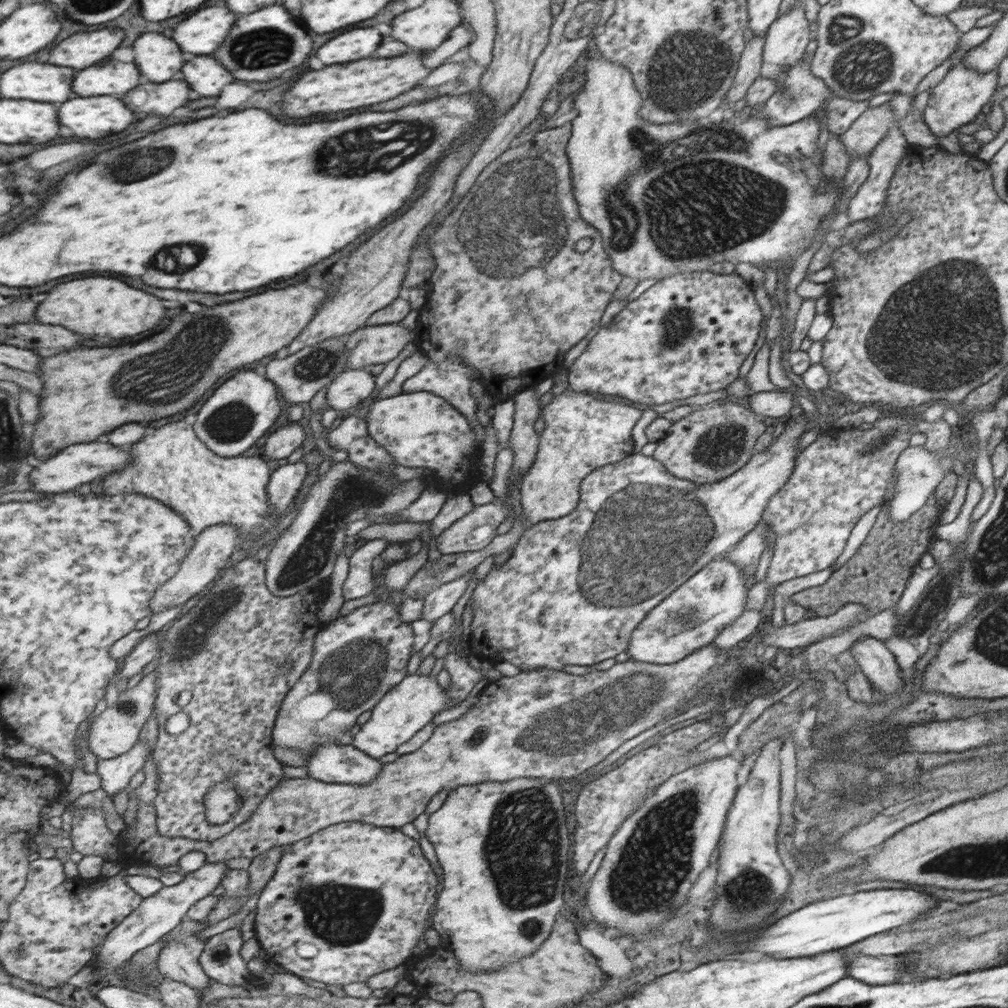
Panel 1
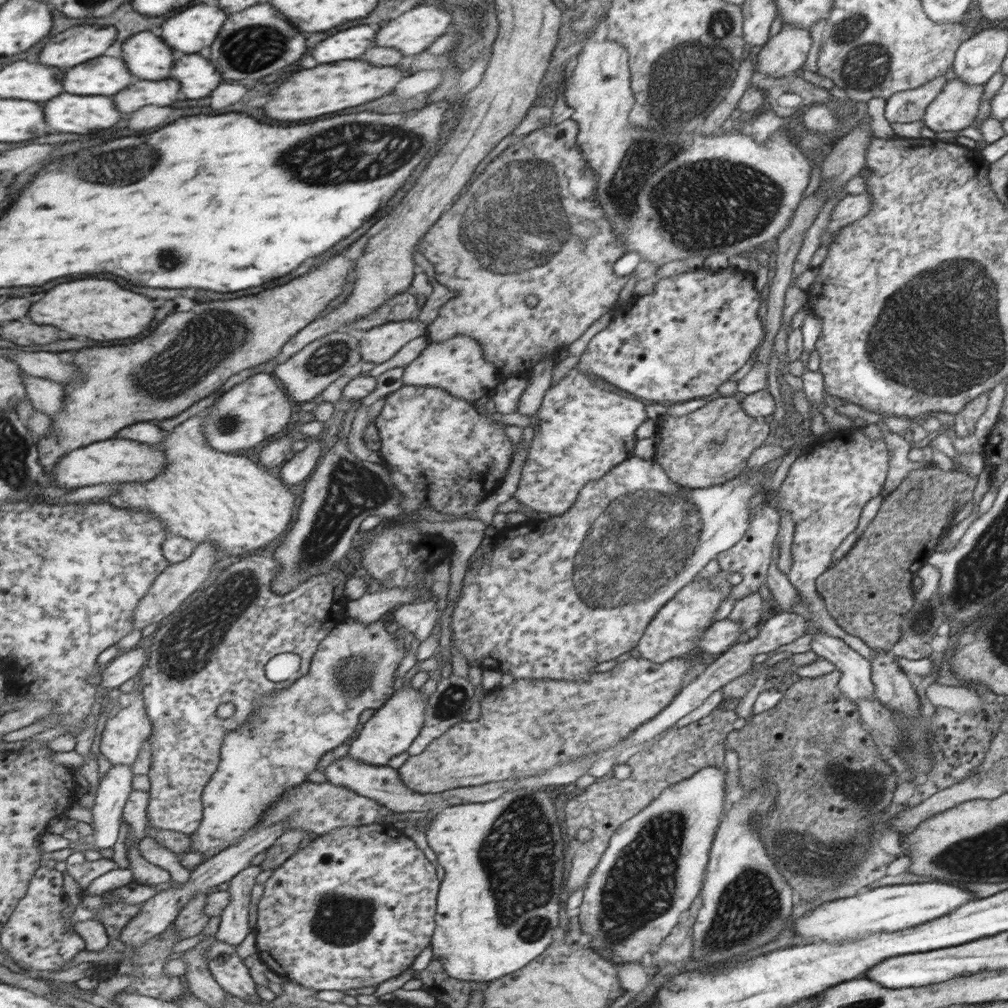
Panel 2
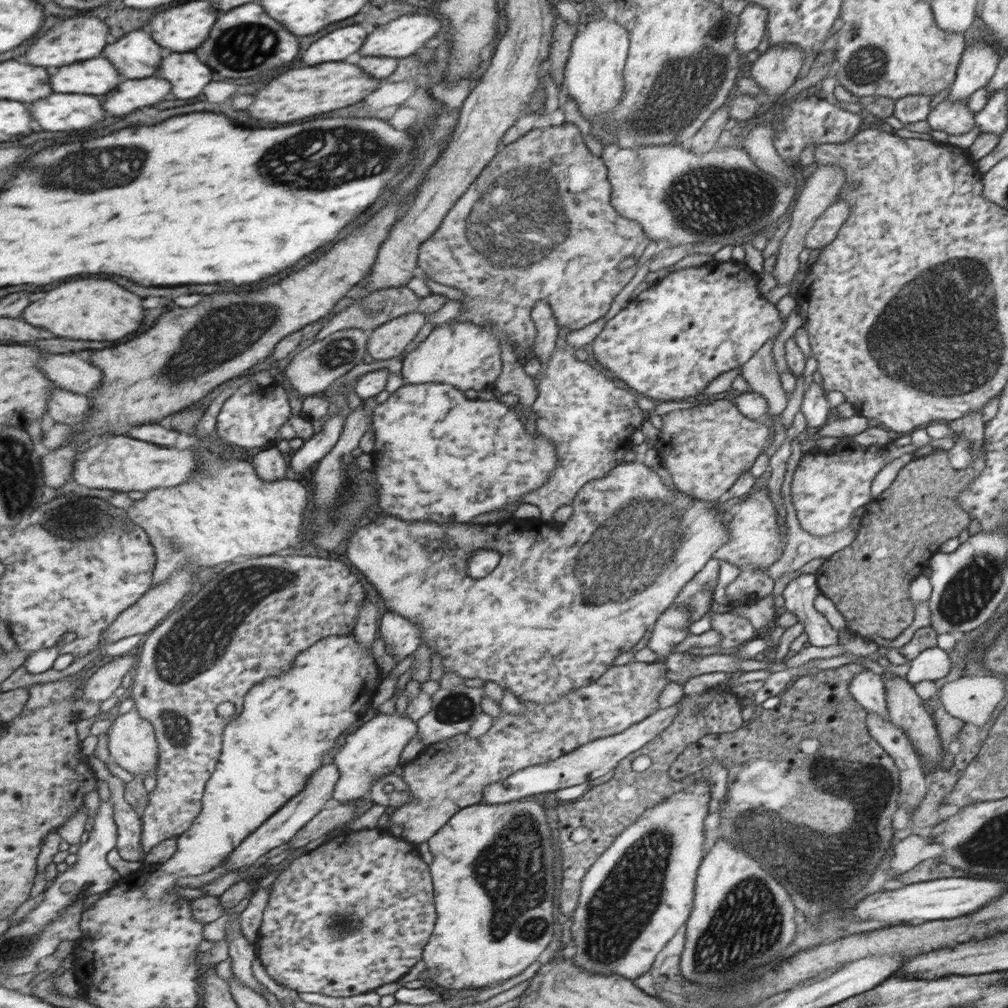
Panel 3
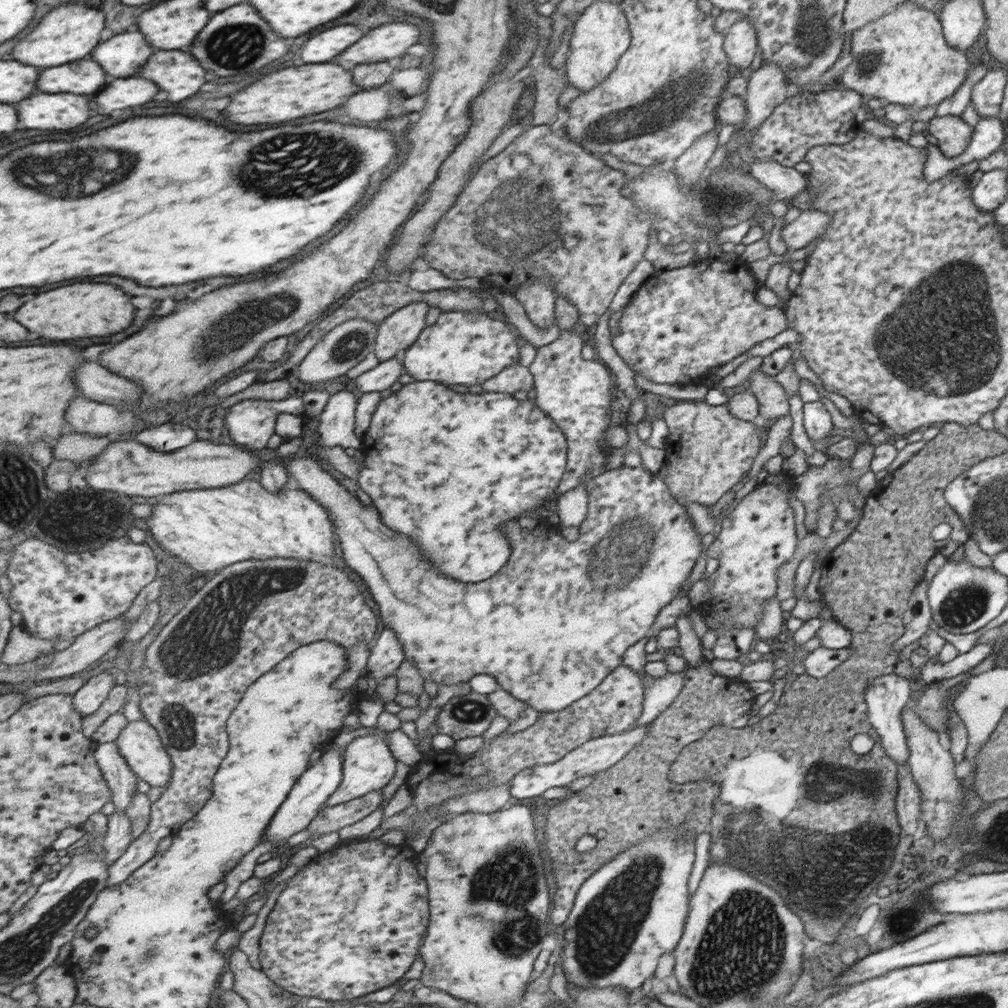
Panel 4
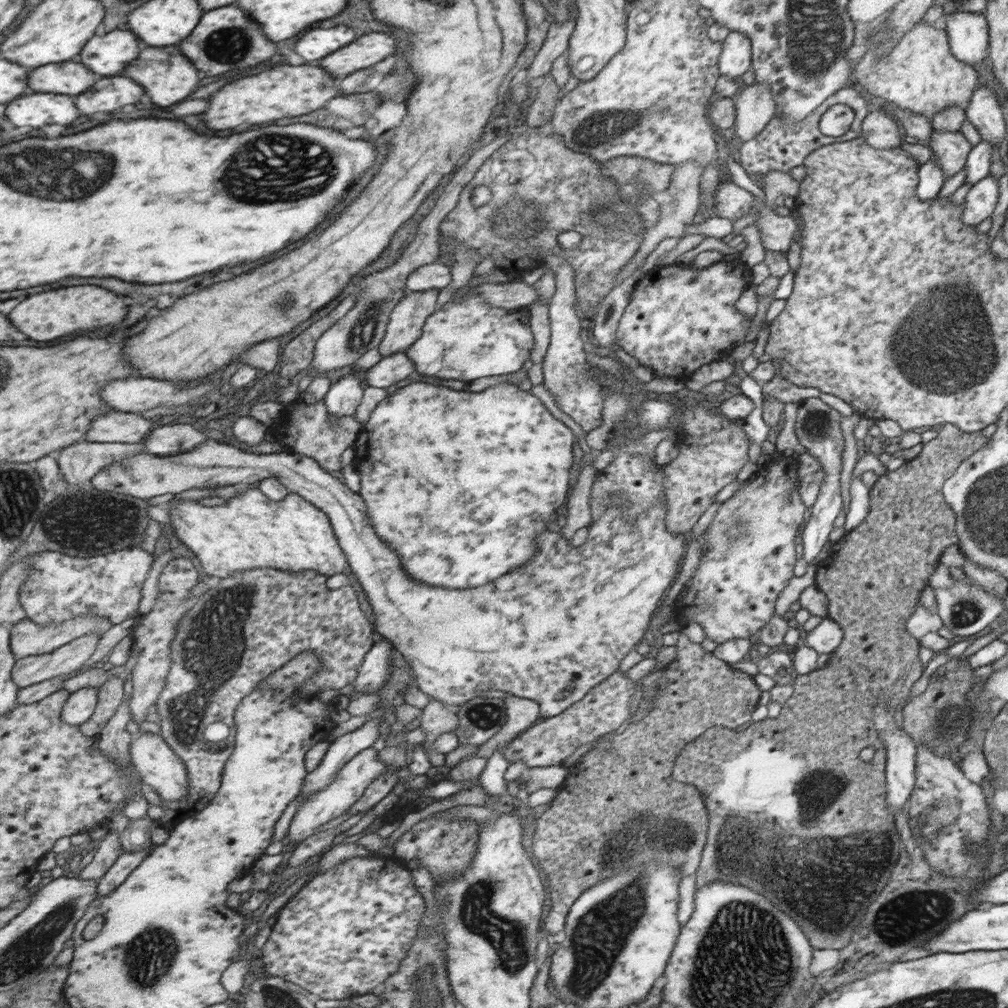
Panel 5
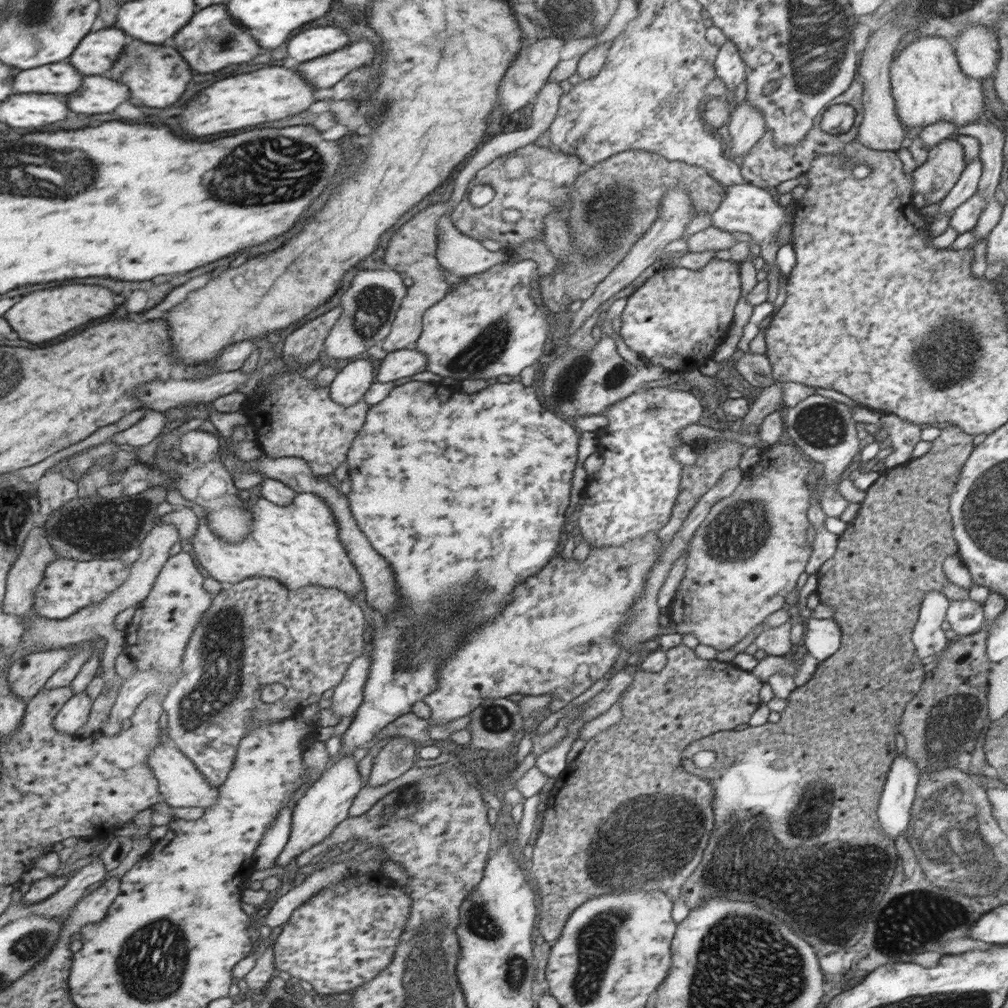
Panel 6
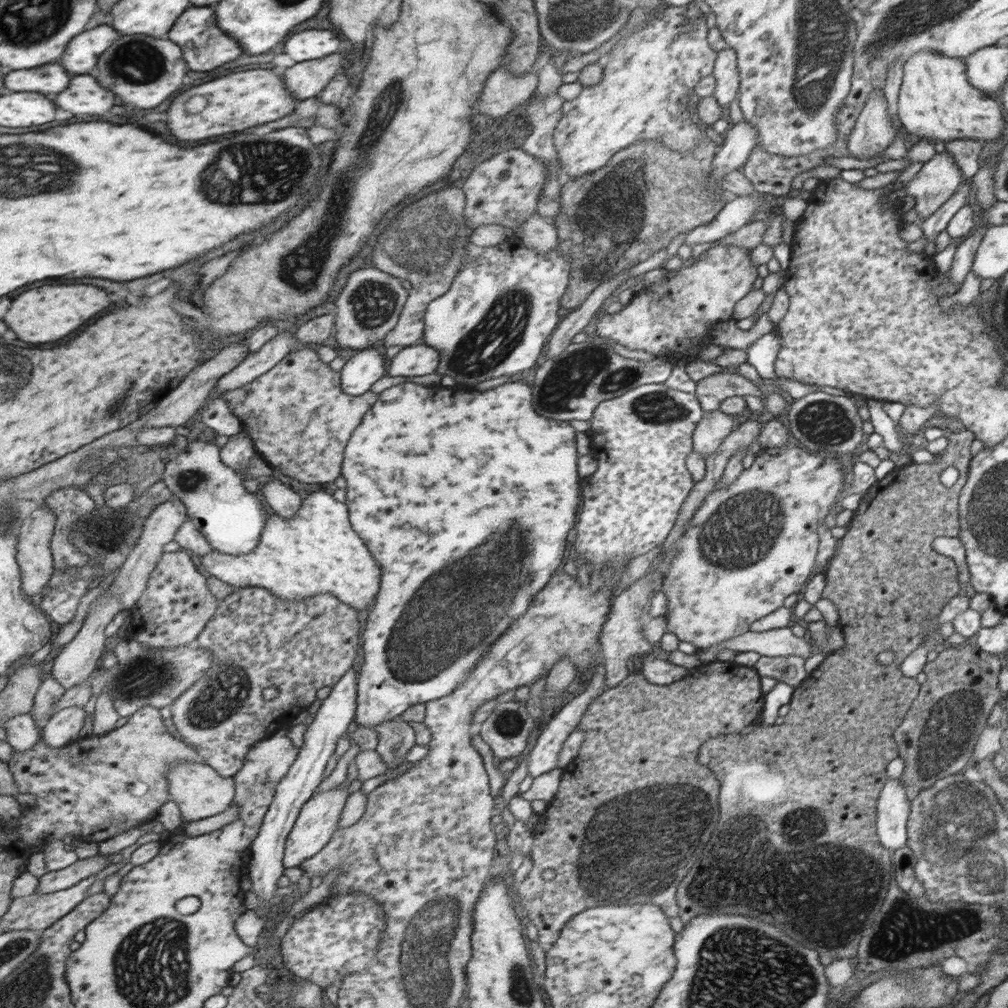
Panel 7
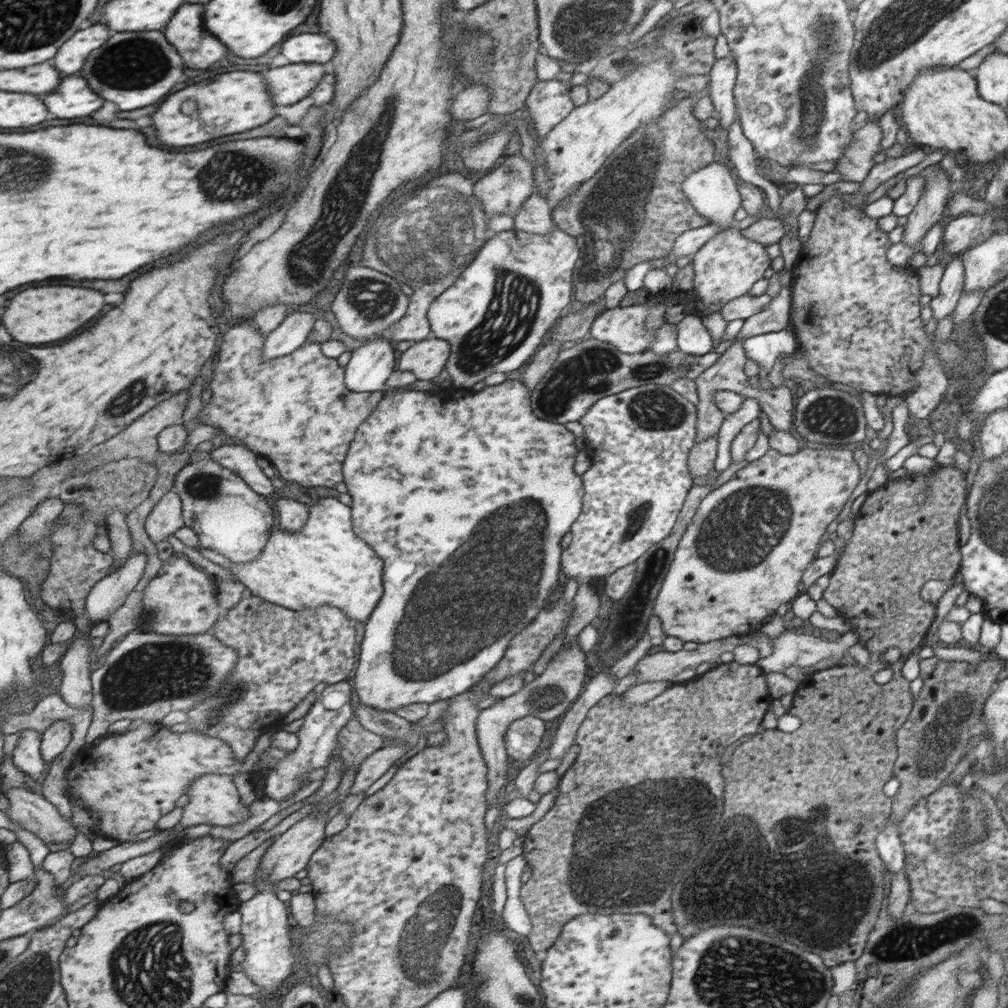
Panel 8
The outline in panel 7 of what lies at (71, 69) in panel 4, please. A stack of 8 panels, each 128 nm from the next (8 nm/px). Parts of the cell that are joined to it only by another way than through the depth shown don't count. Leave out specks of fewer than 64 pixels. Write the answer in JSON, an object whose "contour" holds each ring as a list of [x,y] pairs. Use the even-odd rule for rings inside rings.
{"contour":[[[45,64],[33,70],[13,70],[5,78],[5,88],[13,92],[59,94],[71,82],[69,72],[61,64]]]}

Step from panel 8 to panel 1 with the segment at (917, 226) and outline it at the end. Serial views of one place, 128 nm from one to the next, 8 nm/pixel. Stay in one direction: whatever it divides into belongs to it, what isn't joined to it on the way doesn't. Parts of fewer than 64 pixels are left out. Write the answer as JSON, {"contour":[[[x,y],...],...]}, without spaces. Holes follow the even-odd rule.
{"contour":[[[955,62],[943,76],[943,80],[934,86],[929,92],[926,101],[927,106],[922,112],[922,122],[937,138],[957,130],[960,126],[970,124],[977,112],[981,112],[983,104],[989,100],[989,96],[995,90],[995,74],[997,68],[991,72],[973,72],[973,68],[963,62]]]}

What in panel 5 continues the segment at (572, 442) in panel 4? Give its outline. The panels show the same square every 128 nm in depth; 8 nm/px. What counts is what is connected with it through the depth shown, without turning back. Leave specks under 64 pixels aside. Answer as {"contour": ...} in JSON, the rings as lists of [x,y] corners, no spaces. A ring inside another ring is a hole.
{"contour":[[[551,253],[548,260],[544,260],[544,267],[554,273],[555,292],[548,304],[549,343],[541,362],[543,381],[541,384],[553,397],[561,411],[570,416],[585,434],[601,424],[600,412],[602,408],[599,382],[587,382],[585,360],[583,360],[583,342],[579,340],[579,318],[573,310],[575,302],[576,283],[573,280],[573,267],[565,260],[562,253]]]}

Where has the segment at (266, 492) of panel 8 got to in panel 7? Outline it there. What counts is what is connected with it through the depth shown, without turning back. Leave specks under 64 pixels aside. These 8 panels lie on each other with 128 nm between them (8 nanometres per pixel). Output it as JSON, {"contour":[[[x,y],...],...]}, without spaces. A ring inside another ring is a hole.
{"contour":[[[245,431],[231,436],[221,448],[221,458],[224,464],[233,468],[237,473],[245,473],[253,456],[257,454],[254,440]]]}

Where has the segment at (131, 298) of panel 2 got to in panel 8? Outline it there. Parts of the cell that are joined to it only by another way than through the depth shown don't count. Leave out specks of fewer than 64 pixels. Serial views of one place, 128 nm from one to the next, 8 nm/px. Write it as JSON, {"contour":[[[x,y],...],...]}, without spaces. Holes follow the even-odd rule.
{"contour":[[[41,286],[17,294],[3,316],[3,324],[19,342],[47,344],[71,336],[77,328],[89,324],[103,308],[105,300],[99,290],[79,286]]]}

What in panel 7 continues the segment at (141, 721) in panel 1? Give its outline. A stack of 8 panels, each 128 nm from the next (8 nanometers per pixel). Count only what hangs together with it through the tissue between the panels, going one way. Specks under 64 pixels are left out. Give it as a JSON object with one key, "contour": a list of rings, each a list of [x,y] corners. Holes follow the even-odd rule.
{"contour":[[[181,762],[169,770],[169,792],[171,800],[179,804],[184,822],[203,820],[225,812],[236,799],[237,783],[233,777],[221,775],[216,768],[199,762]]]}

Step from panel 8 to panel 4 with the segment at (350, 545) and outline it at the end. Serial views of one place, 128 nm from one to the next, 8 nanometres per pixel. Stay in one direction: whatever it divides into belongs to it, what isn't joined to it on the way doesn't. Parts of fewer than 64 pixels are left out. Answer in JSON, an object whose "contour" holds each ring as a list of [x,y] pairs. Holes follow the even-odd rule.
{"contour":[[[252,475],[249,479],[224,488],[177,492],[171,495],[160,496],[158,501],[159,502],[152,507],[152,516],[145,519],[147,525],[149,525],[151,534],[153,535],[153,539],[155,539],[159,545],[163,546],[170,554],[178,557],[180,562],[185,562],[185,565],[188,565],[202,574],[222,571],[224,568],[249,560],[269,560],[277,558],[319,560],[321,556],[335,558],[335,554],[337,554],[336,545],[338,545],[338,542],[336,541],[336,528],[333,528],[334,522],[331,522],[331,518],[329,518],[330,514],[327,514],[328,509],[321,506],[321,504],[316,502],[308,493],[305,493],[303,489],[287,490],[285,488],[278,494],[272,494],[260,484],[258,476]]]}

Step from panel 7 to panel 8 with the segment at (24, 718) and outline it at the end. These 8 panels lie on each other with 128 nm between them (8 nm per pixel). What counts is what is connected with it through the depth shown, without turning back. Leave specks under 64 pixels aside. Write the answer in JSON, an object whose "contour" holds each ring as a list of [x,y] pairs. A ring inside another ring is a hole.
{"contour":[[[31,728],[20,732],[19,741],[13,752],[12,760],[17,769],[33,779],[41,778],[47,770],[47,762],[40,747],[42,735]]]}

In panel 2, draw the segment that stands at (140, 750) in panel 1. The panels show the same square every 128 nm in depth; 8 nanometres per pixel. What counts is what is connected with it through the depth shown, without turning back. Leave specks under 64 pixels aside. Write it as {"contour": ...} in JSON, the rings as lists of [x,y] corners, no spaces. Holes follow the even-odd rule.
{"contour":[[[112,764],[105,776],[101,778],[97,789],[96,803],[92,808],[93,835],[90,839],[95,850],[113,848],[121,836],[121,814],[123,806],[131,794],[133,782],[133,765]]]}

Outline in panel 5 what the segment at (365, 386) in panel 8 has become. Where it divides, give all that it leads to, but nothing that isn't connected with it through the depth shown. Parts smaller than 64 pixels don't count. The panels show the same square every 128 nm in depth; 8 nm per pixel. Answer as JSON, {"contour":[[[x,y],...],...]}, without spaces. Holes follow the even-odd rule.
{"contour":[[[353,370],[353,373],[341,377],[331,385],[331,389],[325,395],[324,400],[333,417],[346,417],[354,414],[363,392],[359,377],[357,370]]]}

